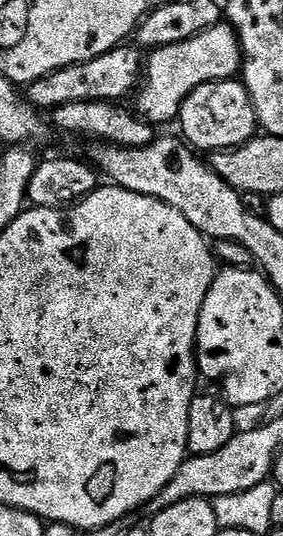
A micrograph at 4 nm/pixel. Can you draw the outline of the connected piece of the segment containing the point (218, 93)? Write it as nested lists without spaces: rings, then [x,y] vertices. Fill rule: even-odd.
[[[240,80],[202,84],[197,90],[190,92],[180,109],[179,126],[179,133],[188,145],[200,152],[235,150],[237,146],[244,145],[258,134],[256,110],[252,107],[248,89]]]

